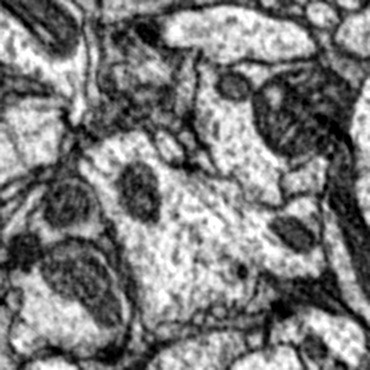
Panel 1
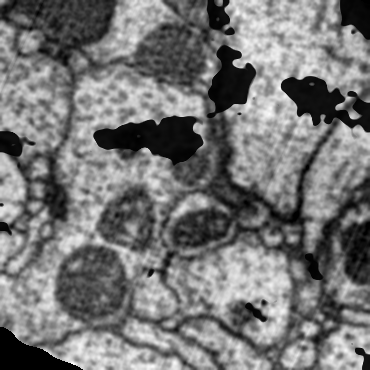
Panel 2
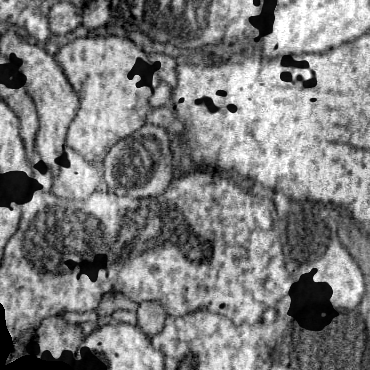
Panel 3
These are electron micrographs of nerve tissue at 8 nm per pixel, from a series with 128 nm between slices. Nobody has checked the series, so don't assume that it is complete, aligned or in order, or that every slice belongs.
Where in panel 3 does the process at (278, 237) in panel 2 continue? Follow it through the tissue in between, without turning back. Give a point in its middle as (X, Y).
(161, 94)

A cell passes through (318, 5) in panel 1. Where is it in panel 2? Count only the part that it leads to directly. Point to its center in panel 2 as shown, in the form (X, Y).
(299, 355)

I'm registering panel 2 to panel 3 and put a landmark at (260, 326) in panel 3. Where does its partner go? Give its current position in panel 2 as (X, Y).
(78, 66)

